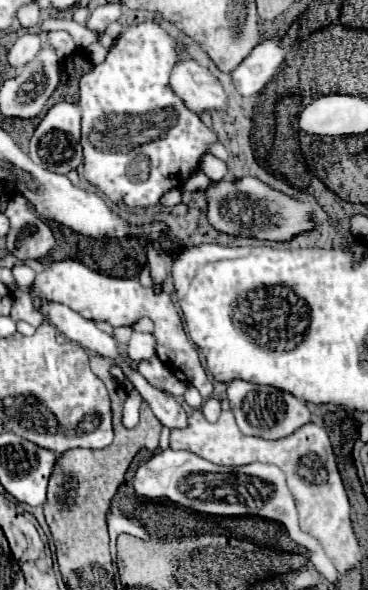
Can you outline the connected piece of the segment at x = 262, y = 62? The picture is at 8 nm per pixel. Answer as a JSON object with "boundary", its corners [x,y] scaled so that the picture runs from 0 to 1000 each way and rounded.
{"boundary":[[[728,66],[701,73],[690,86],[652,107],[647,117],[630,120],[630,137],[641,154],[658,164],[696,161],[717,151],[717,144],[745,131],[761,107],[777,100],[777,83],[750,66]]]}

